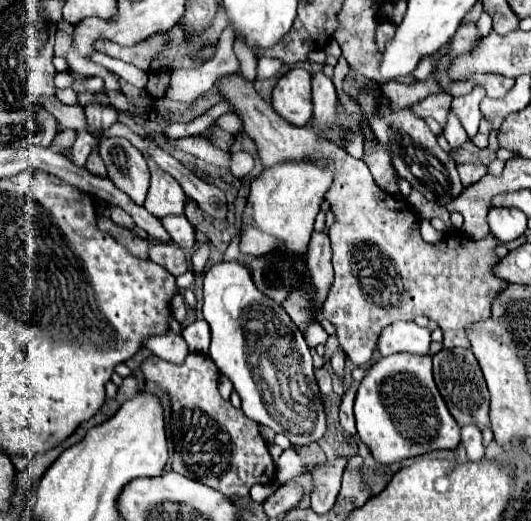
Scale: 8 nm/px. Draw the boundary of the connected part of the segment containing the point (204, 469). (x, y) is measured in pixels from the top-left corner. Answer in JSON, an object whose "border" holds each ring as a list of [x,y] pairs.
{"border":[[[191,352],[183,364],[171,364],[157,356],[149,356],[141,364],[147,382],[159,384],[171,400],[171,432],[173,432],[173,470],[225,496],[247,496],[253,484],[275,480],[275,462],[267,442],[259,434],[259,424],[243,416],[243,410],[223,400],[217,382],[219,370],[215,362],[199,352]]]}

